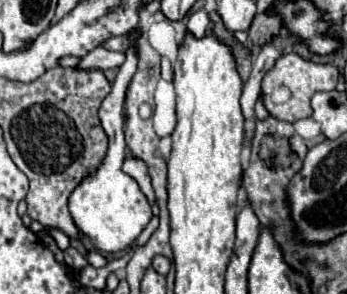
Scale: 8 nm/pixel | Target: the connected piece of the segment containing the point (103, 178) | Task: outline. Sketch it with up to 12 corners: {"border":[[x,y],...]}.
{"border":[[126,53],[100,123],[106,159],[68,197],[96,249],[130,247],[152,219],[126,159],[124,93],[136,71]]}

